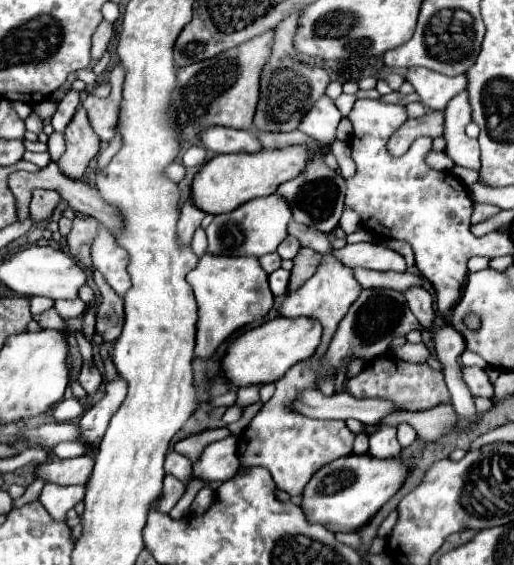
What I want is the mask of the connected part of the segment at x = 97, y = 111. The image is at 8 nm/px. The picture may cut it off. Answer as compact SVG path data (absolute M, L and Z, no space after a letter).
M116 65L110 71L110 83L112 83L112 93L106 99L86 99L92 127L98 133L98 137L106 143L110 143L112 137L116 135L118 105L122 103L122 65Z

